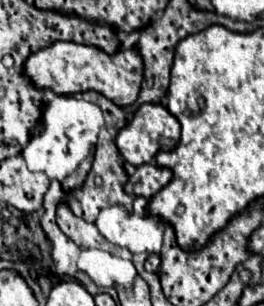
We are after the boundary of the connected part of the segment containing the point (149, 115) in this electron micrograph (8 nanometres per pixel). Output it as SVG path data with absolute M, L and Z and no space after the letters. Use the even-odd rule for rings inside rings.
M142 104L118 138L116 146L126 162L142 166L154 160L160 150L160 138L180 140L180 124L162 104Z

